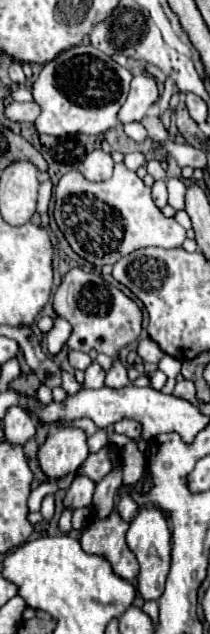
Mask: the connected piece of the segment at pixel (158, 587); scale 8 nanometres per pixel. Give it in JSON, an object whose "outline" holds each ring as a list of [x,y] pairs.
{"outline":[[[140,507],[136,519],[130,523],[126,533],[126,541],[130,551],[136,555],[140,563],[138,575],[138,593],[144,601],[158,601],[164,593],[164,581],[170,571],[170,529],[164,515],[156,507]]]}

